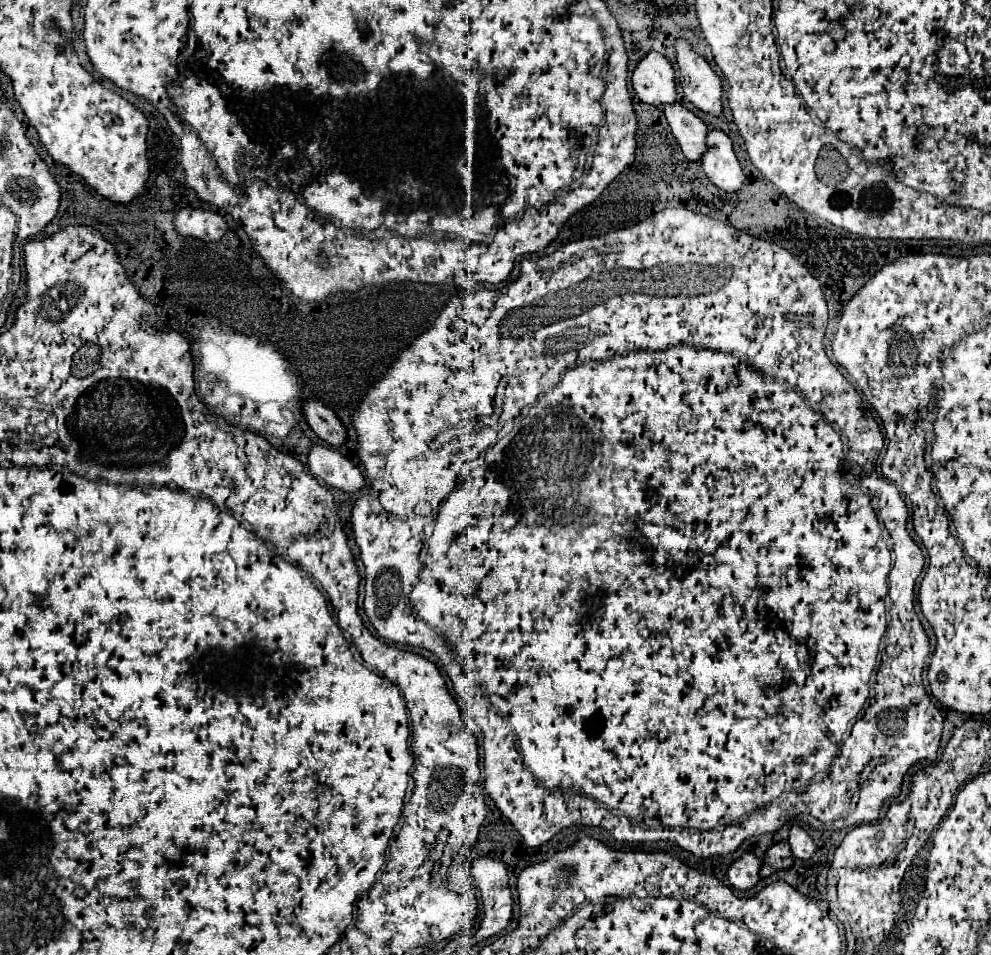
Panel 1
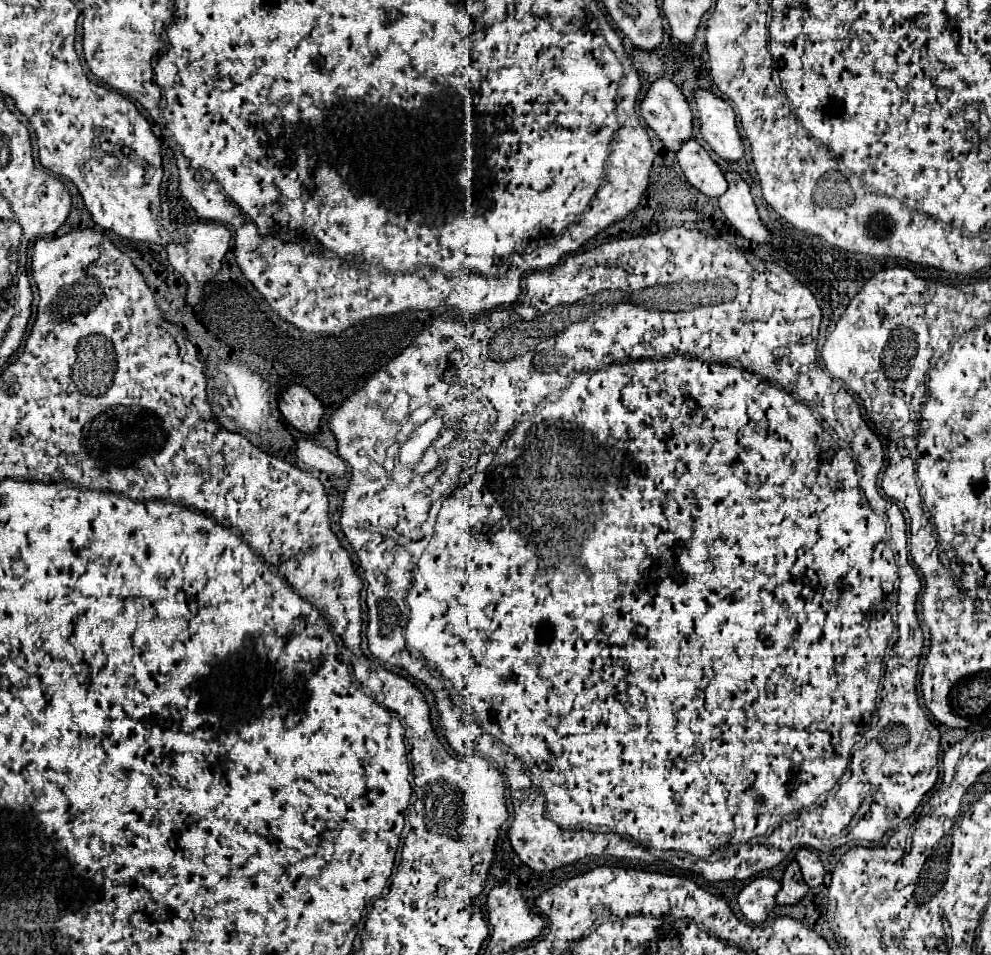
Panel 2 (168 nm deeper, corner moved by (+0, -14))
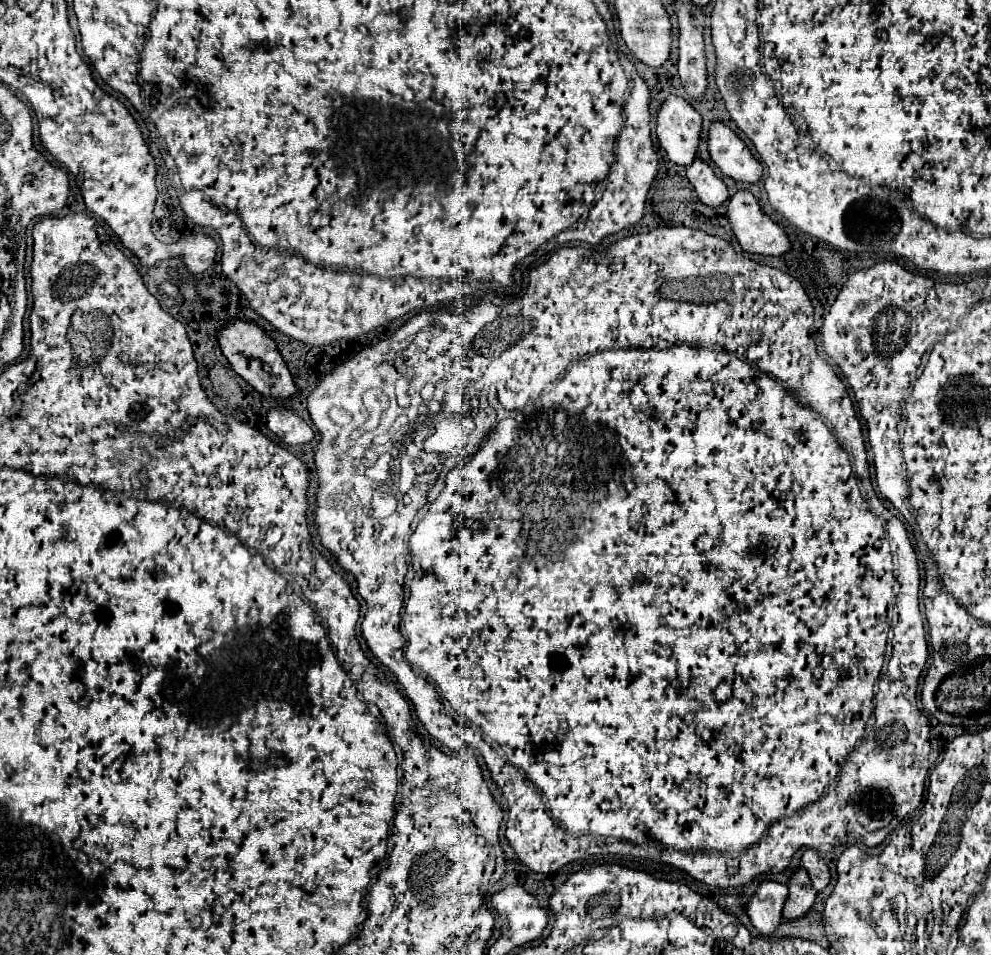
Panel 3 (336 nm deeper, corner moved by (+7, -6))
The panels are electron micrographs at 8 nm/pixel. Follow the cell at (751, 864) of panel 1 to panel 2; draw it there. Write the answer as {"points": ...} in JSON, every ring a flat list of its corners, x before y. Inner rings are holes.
{"points":[[756,878,752,880,740,894,738,904,746,920,760,924,768,918,768,914,776,906,776,894,780,890,780,882,772,878]]}

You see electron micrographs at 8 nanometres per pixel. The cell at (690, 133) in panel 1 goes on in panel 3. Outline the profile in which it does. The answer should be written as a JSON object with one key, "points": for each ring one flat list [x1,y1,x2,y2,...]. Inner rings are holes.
{"points":[[695,158,695,162,691,166,685,168,687,170,687,178,693,184,699,200,707,206,721,206,727,198,729,198,729,190,725,186,725,182,715,176,713,168,709,164,705,164,701,158]]}

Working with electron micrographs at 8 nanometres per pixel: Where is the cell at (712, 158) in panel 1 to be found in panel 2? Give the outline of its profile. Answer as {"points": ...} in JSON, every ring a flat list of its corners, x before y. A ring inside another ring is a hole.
{"points":[[726,172,726,180,728,190,726,194,722,194,722,198,718,198,724,216,746,240,756,244,768,244,772,240,772,234,762,224,756,212,750,186,736,172]]}

